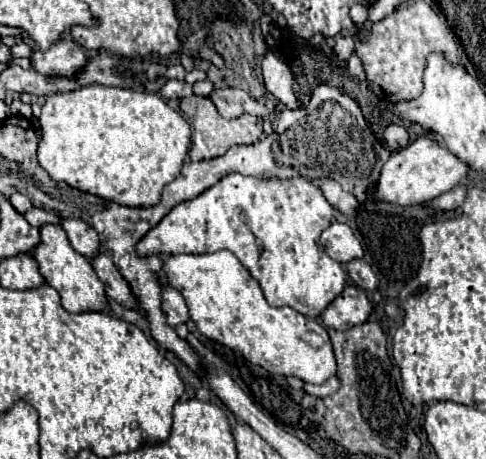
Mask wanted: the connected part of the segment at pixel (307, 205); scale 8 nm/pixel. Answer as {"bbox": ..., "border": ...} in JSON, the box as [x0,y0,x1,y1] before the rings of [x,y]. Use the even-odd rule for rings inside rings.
{"bbox":[136,173,346,319],"border":[[[230,173],[216,185],[200,193],[198,197],[178,203],[154,229],[146,233],[136,245],[140,257],[150,255],[178,255],[178,253],[214,253],[218,249],[232,251],[248,273],[260,283],[266,301],[272,307],[294,307],[302,315],[316,319],[324,307],[338,297],[346,285],[346,271],[334,259],[320,249],[320,233],[332,221],[332,205],[326,201],[322,191],[308,179],[258,179],[240,173]]]}

